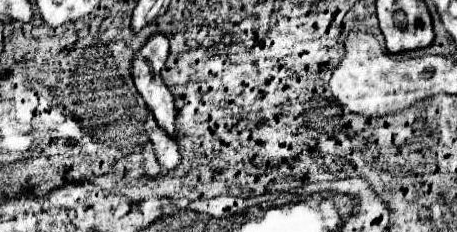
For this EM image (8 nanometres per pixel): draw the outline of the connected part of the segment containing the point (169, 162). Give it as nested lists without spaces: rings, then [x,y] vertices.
[[[148,115],[148,119],[146,119],[146,133],[150,135],[150,141],[154,145],[158,163],[164,169],[174,169],[176,165],[180,165],[178,143],[164,129],[158,129],[158,125],[156,125],[156,121],[154,121],[152,115]]]

